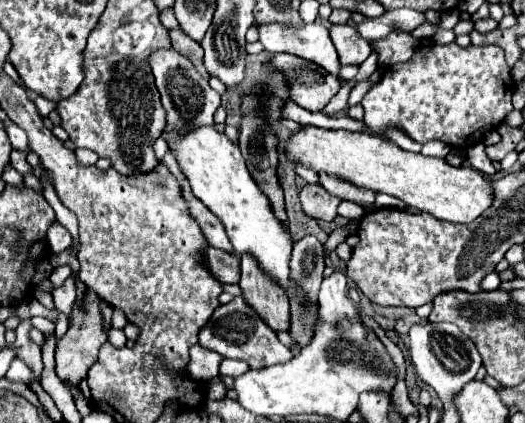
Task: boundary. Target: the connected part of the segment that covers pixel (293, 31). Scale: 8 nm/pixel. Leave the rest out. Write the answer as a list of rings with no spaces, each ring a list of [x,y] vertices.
[[[274,23],[274,27],[260,25],[260,43],[270,53],[290,53],[306,61],[314,61],[330,73],[338,73],[340,63],[330,39],[330,33],[320,23],[310,25],[292,25],[292,23]]]

